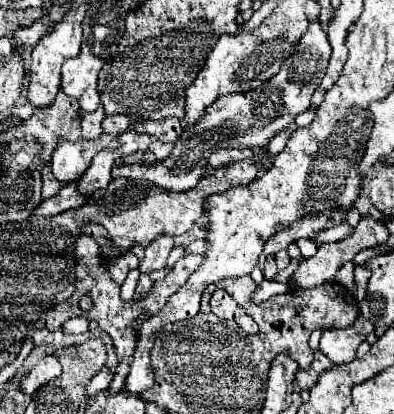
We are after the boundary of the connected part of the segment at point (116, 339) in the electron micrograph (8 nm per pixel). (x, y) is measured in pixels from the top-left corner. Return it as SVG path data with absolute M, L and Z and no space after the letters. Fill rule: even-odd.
M80 234L78 238L76 238L76 246L74 246L74 256L76 256L76 290L74 290L74 294L66 300L66 302L60 302L60 304L56 304L54 306L54 310L52 310L52 314L48 316L48 318L52 318L52 320L46 320L46 328L50 330L50 332L54 332L54 330L58 330L68 318L72 318L72 316L82 316L82 318L86 318L86 320L96 320L98 322L98 326L100 326L100 330L104 330L110 338L112 338L112 342L114 342L114 348L116 348L116 354L118 354L118 360L122 360L124 356L132 356L132 352L134 352L134 348L136 348L136 340L138 340L138 336L136 336L136 328L134 328L134 324L138 322L138 318L144 314L146 318L148 318L148 314L156 314L166 302L168 302L168 298L170 298L170 294L174 294L186 280L188 280L188 276L194 272L194 268L198 268L202 262L204 262L204 256L196 256L196 254L186 254L186 256L182 256L176 264L174 264L174 268L170 270L170 274L164 278L164 282L160 282L160 284L154 284L152 286L152 290L148 292L148 294L144 294L140 300L130 300L130 302L124 302L122 298L120 298L120 284L116 284L112 278L110 278L110 272L108 272L108 268L102 264L102 258L98 256L98 252L100 252L100 246L90 238L90 236L84 236L84 234ZM84 292L92 292L92 308L88 310L88 312L82 312L80 308L78 308L78 298L84 294Z

